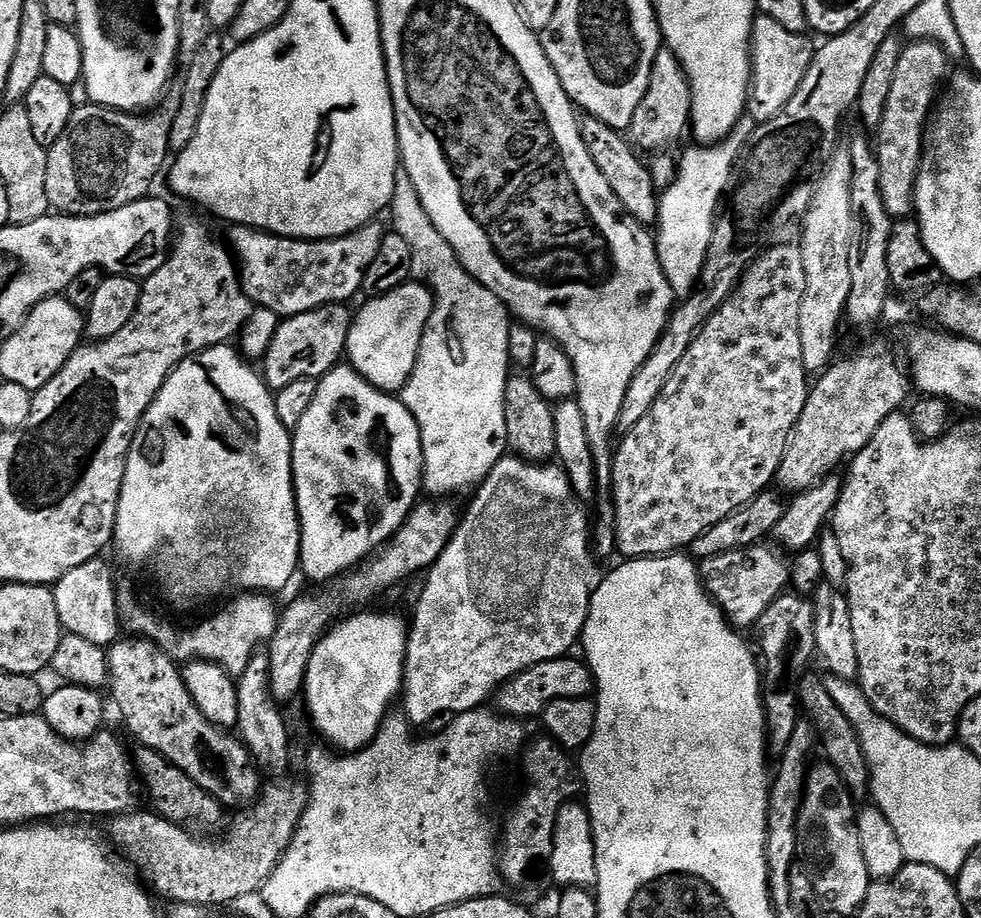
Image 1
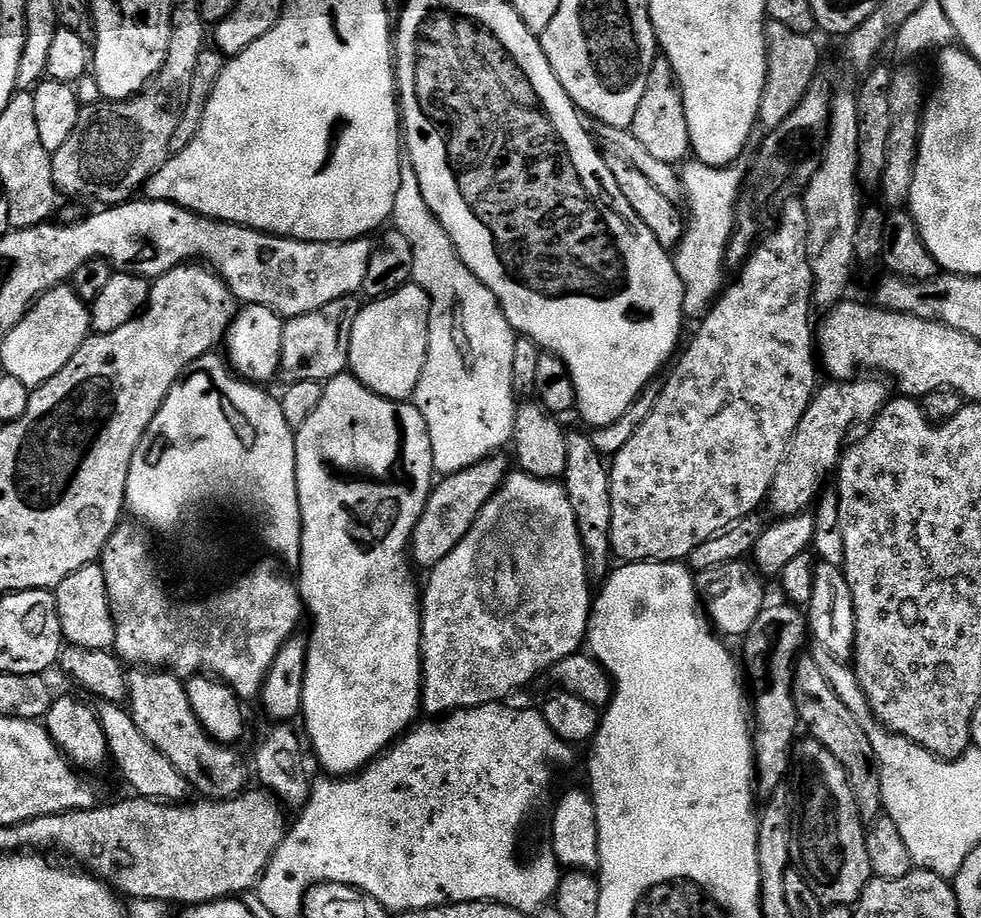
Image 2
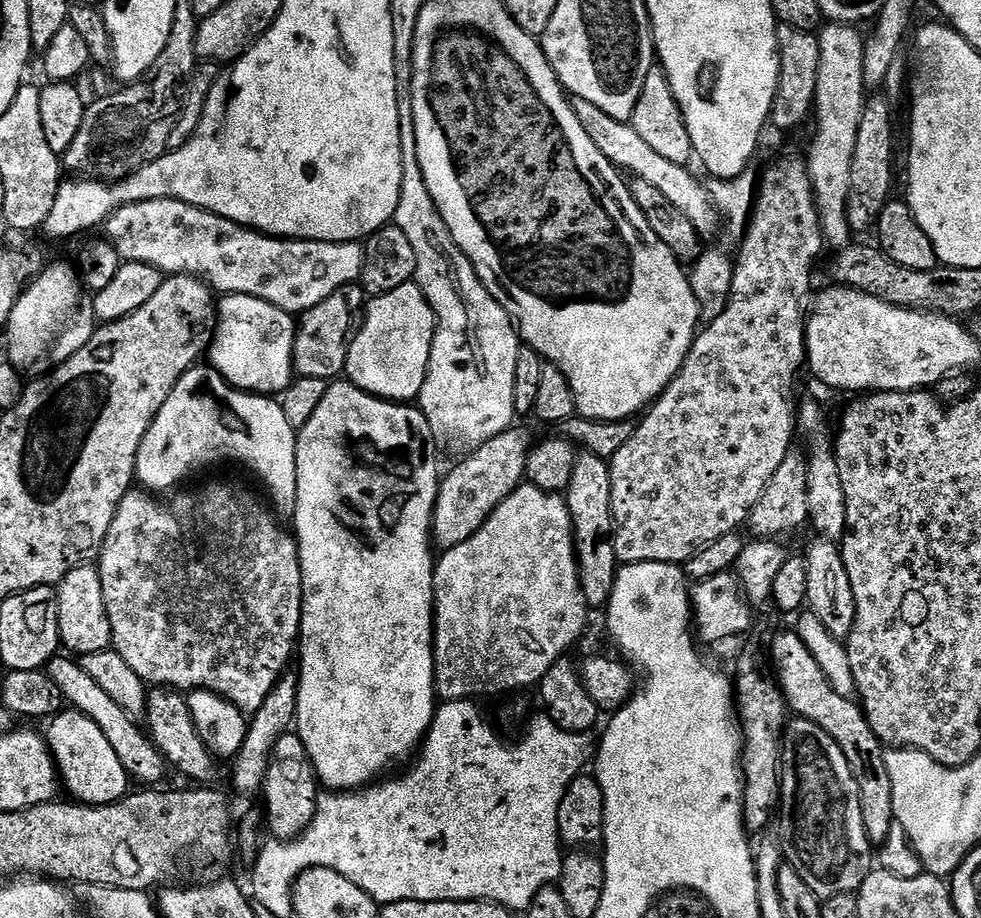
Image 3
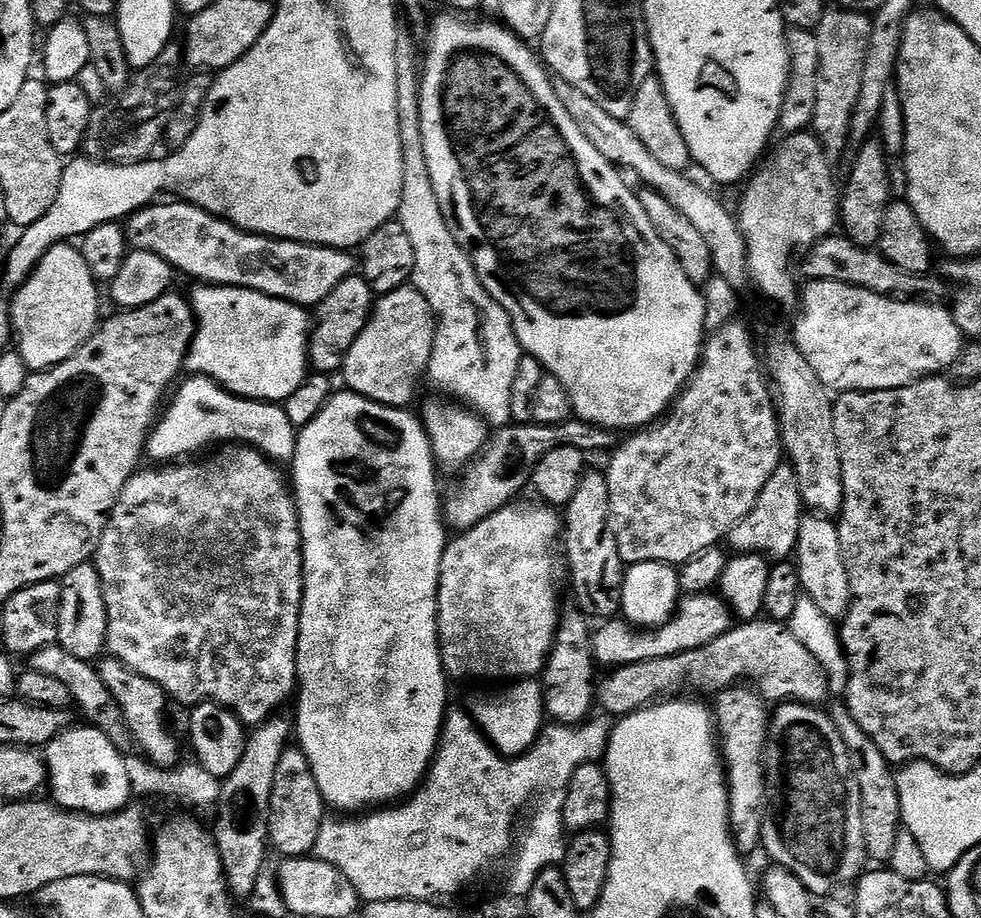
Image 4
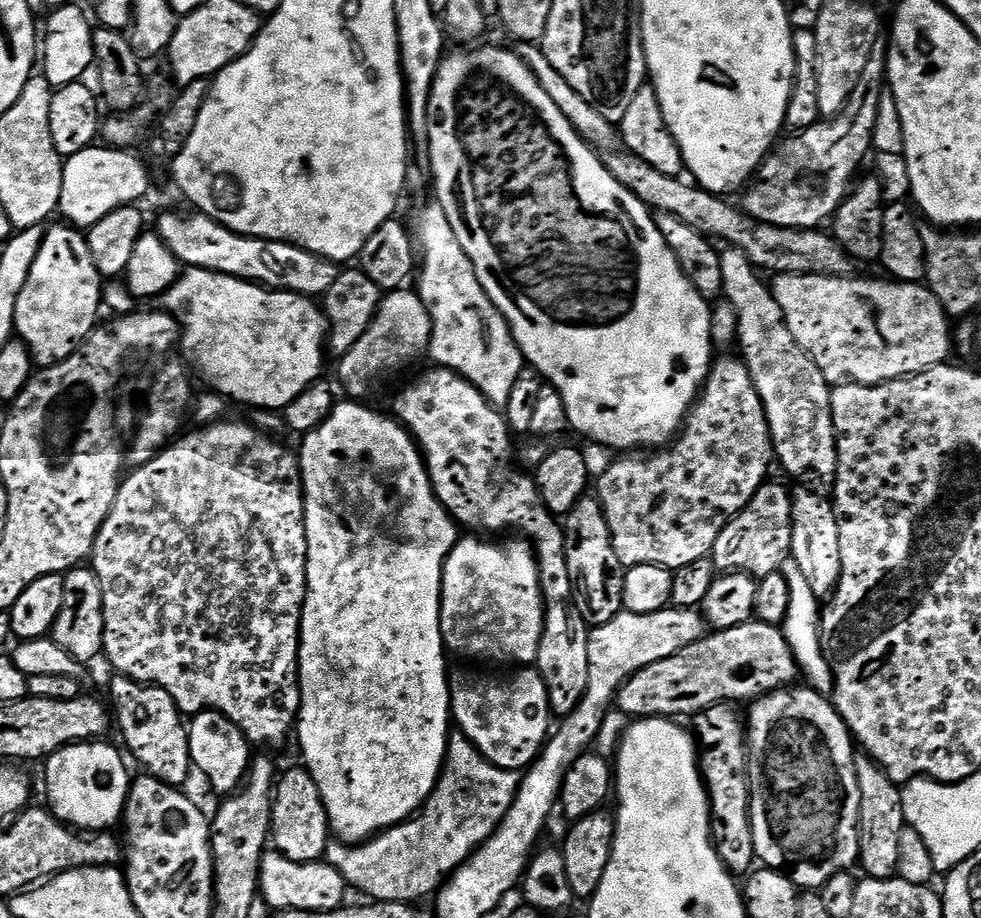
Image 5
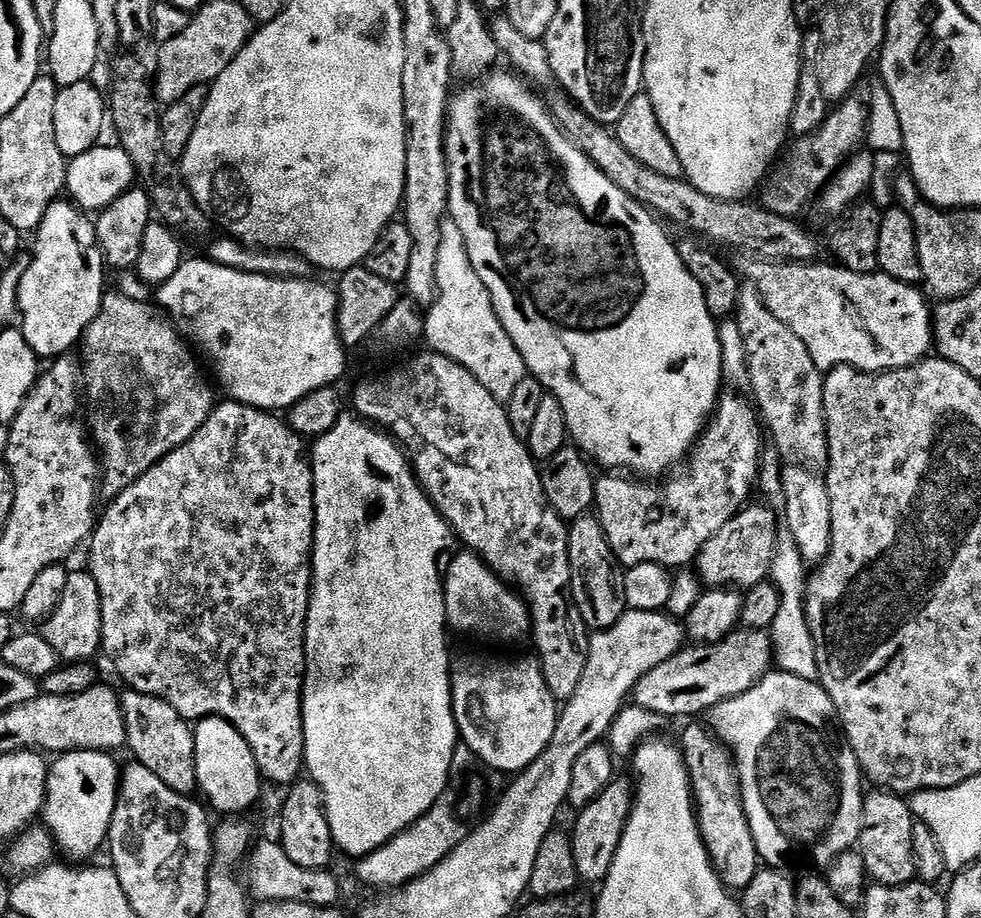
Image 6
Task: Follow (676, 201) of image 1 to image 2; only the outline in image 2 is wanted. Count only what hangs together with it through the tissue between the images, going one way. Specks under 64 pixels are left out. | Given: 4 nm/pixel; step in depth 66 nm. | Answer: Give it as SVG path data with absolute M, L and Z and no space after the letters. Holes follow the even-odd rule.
M693 159L682 168L682 196L688 199L686 227L680 245L674 249L678 278L684 283L685 317L703 318L712 311L713 304L720 299L726 288L726 261L728 243L736 231L736 203L740 201L745 187L749 165L744 162L726 168L715 168Z

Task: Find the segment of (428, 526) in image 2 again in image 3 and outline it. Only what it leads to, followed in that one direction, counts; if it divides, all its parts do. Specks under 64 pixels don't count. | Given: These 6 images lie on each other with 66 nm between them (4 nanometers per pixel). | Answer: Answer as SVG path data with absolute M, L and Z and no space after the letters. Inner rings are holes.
M513 426L490 438L490 442L473 448L461 459L464 461L454 465L449 472L447 469L440 482L432 515L432 539L437 549L462 546L466 538L470 538L492 517L492 511L515 488L525 483L526 462L533 443L533 437L528 437L519 426Z

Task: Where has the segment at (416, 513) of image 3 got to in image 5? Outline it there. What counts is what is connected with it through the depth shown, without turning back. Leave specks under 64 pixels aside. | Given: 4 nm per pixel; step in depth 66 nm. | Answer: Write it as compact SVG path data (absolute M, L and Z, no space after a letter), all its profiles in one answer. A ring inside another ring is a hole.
M364 402L348 403L352 404L337 403L335 410L330 414L330 418L326 418L326 422L322 422L322 426L318 426L314 431L307 433L303 437L304 445L298 448L300 476L304 480L304 521L306 522L306 538L308 539L308 561L306 562L308 589L304 595L304 609L300 619L300 715L294 732L295 735L300 735L300 752L304 755L304 760L302 760L303 767L307 768L309 774L312 775L318 790L322 794L322 802L326 806L328 823L335 839L354 845L363 844L371 840L372 837L379 836L387 828L393 828L394 825L401 824L403 820L412 819L419 812L420 807L430 798L430 794L436 789L436 783L440 781L441 772L444 771L444 755L448 753L448 737L450 735L448 724L450 728L450 721L453 719L453 715L450 679L448 680L448 664L444 661L446 649L442 638L442 630L440 629L440 587L442 586L442 574L444 573L444 560L451 554L452 548L456 545L458 539L458 525L448 515L445 508L441 506L439 498L434 494L432 483L428 477L428 468L424 464L424 457L408 429L391 415L385 414L383 416L382 413L375 412L372 408L367 408Z

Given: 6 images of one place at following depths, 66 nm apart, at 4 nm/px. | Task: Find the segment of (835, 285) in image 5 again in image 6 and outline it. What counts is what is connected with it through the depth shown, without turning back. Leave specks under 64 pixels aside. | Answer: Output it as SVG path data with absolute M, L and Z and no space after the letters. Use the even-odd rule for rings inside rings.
M744 258L739 271L747 283L756 287L770 314L790 326L790 330L806 342L806 350L810 350L810 358L814 358L821 372L827 374L838 366L850 366L859 372L890 372L893 368L908 368L933 351L932 312L919 287L898 282L879 270L858 274L832 262L820 263L785 264L763 258Z

